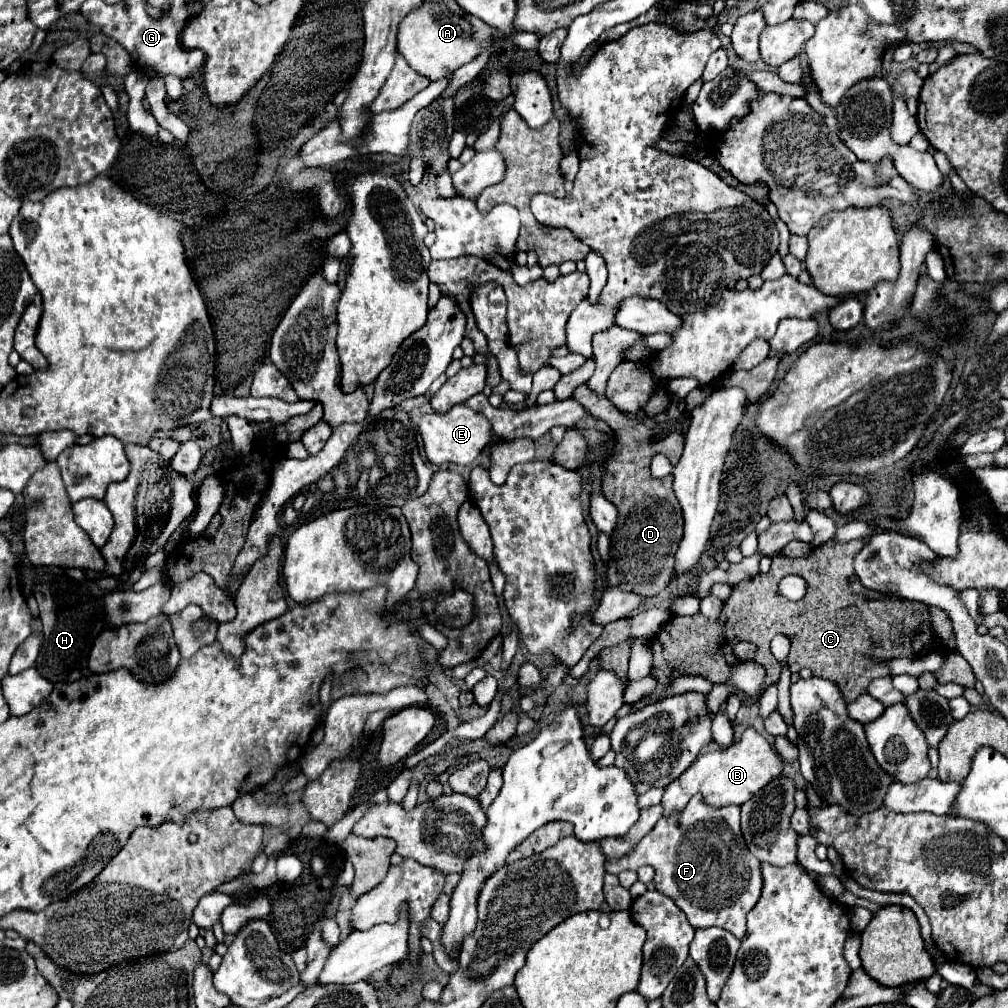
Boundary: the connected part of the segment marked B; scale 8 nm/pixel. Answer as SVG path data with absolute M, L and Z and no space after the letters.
M746 729L740 737L740 741L732 743L730 747L710 751L698 757L696 765L692 769L686 769L676 781L672 781L664 789L664 817L670 817L674 811L682 811L690 797L700 793L704 797L704 803L710 807L726 807L726 805L742 805L746 803L760 787L764 787L768 781L782 775L782 759L772 749L772 745L754 729Z

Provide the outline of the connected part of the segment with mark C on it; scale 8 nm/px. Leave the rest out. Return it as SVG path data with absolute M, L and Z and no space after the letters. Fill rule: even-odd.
M866 539L850 543L828 541L798 559L774 555L768 573L760 573L732 589L716 621L706 621L700 613L692 617L672 617L652 641L654 663L650 673L658 679L654 695L664 693L672 679L680 675L702 675L712 683L724 683L732 667L740 663L732 653L738 641L752 641L758 647L754 661L766 667L766 687L776 683L780 679L780 663L770 651L770 641L776 633L784 633L792 641L788 655L790 671L808 667L816 677L832 679L840 687L846 703L864 693L870 681L890 675L886 667L878 665L880 659L920 657L928 651L942 651L940 639L932 633L928 623L924 605L916 601L870 601L848 589L848 577L854 573L852 557L864 547L864 541ZM784 575L800 575L806 579L808 593L804 599L788 601L780 597L778 581Z

